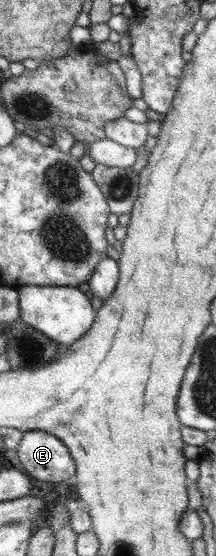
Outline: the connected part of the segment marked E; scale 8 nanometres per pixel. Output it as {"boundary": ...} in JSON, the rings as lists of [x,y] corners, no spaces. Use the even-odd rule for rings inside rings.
{"boundary":[[[23,432],[16,449],[17,461],[29,478],[64,486],[75,475],[75,463],[68,449],[49,433]]]}

